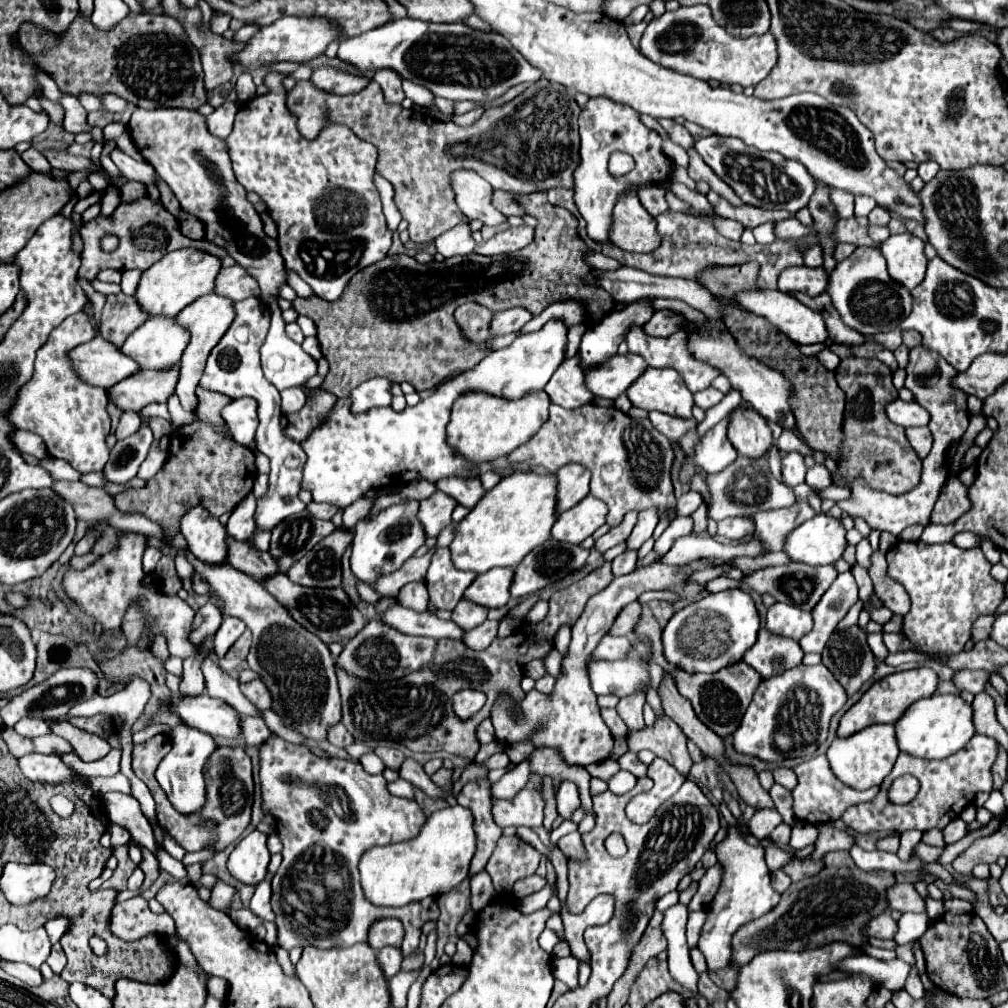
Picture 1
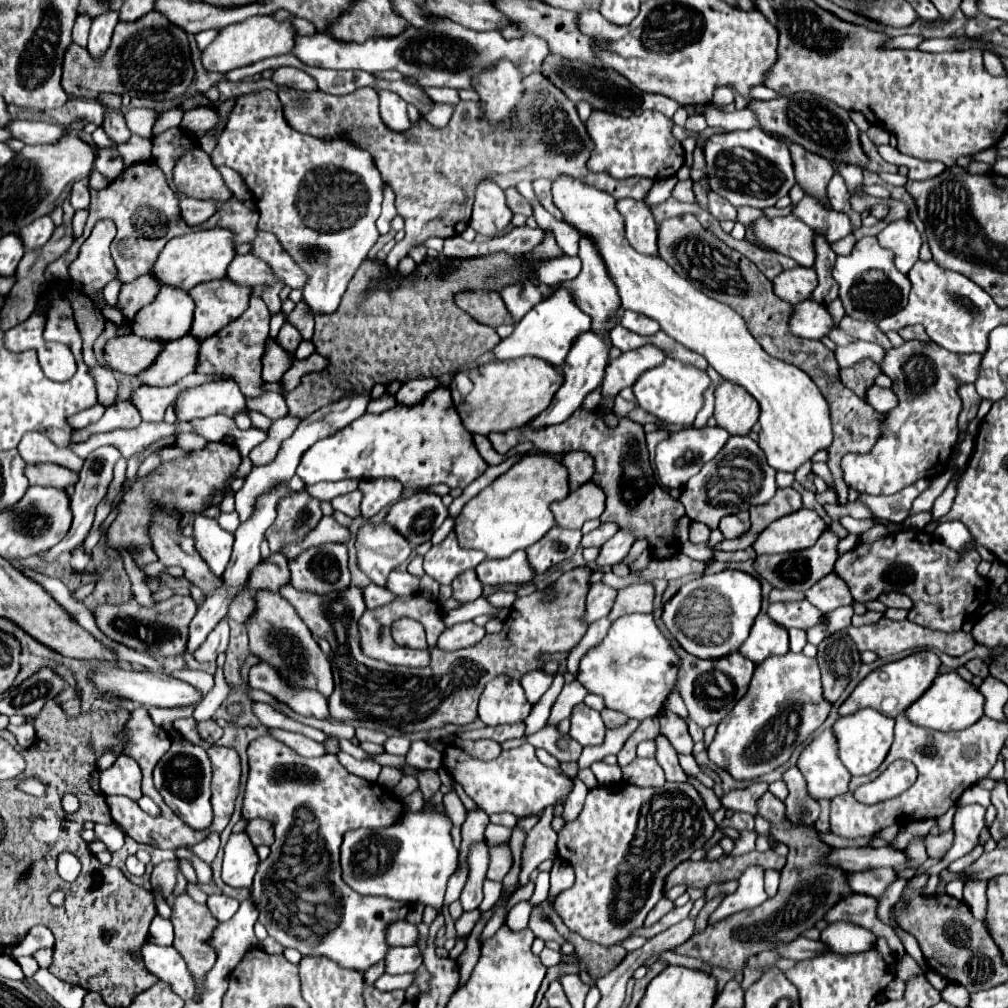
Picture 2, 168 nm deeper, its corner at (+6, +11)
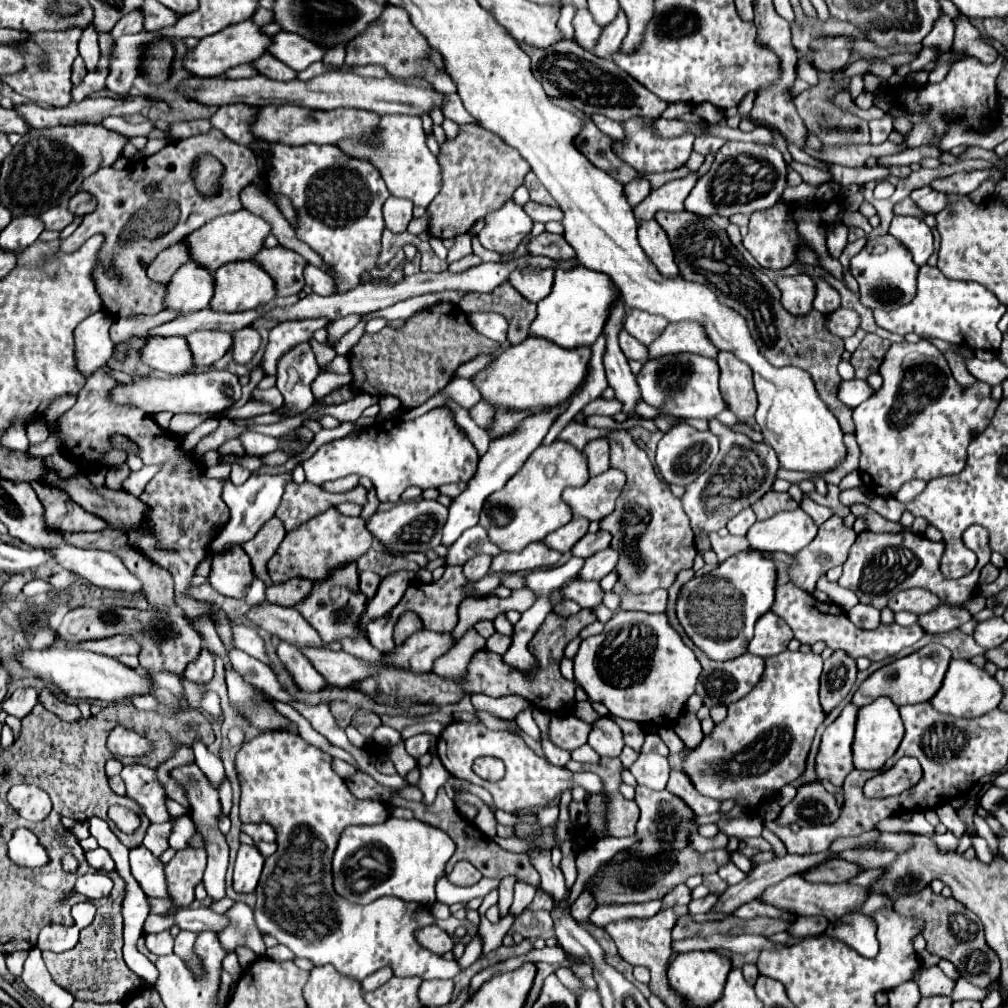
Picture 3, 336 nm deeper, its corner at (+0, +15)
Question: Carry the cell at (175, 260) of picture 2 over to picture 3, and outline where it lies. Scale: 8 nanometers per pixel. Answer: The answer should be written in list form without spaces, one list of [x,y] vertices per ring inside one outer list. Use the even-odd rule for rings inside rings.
[[[241,208],[239,212],[217,216],[215,220],[207,222],[205,226],[201,226],[193,234],[189,234],[187,246],[189,246],[189,252],[197,264],[215,272],[223,264],[237,262],[237,260],[251,260],[251,256],[263,248],[269,234],[271,234],[271,226],[263,218]]]

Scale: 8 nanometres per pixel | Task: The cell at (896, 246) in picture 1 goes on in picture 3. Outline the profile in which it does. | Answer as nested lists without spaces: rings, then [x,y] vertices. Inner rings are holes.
[[[895,216],[889,234],[903,242],[913,254],[913,262],[917,266],[925,266],[929,256],[933,254],[933,234],[931,228],[921,218],[911,216]]]

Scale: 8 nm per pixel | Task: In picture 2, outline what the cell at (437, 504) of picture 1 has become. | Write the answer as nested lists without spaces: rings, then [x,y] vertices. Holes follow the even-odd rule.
[[[417,492],[411,498],[395,502],[385,520],[393,524],[415,548],[421,542],[427,542],[445,518],[447,508],[439,494]]]

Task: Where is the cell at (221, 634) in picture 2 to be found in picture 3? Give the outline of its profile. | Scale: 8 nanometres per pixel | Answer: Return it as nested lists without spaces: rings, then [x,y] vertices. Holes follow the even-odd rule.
[[[203,650],[199,654],[199,658],[193,664],[187,666],[185,678],[191,680],[191,682],[195,682],[195,684],[209,682],[213,678],[213,656],[207,650]]]

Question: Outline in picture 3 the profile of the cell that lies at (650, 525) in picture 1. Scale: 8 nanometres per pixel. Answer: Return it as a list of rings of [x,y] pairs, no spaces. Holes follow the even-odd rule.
[[[605,548],[605,550],[601,550],[601,552],[597,552],[597,554],[593,554],[591,558],[585,560],[585,566],[577,574],[577,578],[583,580],[583,582],[587,582],[587,580],[597,580],[599,582],[603,576],[607,576],[615,568],[617,558],[619,556],[617,556],[615,550]]]

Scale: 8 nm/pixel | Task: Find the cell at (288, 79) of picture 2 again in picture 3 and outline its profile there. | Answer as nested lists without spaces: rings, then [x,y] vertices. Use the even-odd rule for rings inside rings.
[[[269,54],[259,56],[253,62],[253,66],[261,76],[267,76],[267,78],[273,78],[273,80],[293,80],[295,78],[295,70],[291,70],[287,64],[279,62],[277,58],[273,58]]]

